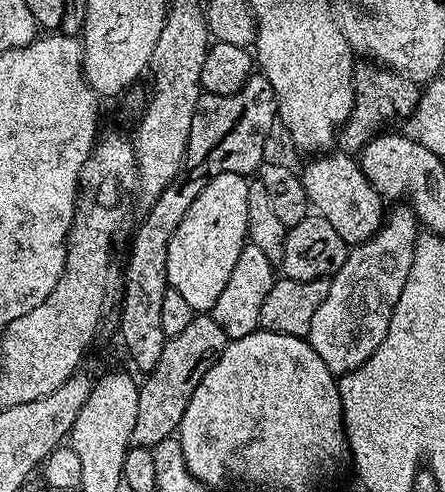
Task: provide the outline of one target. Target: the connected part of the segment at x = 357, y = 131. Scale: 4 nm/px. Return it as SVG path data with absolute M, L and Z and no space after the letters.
M359 62L355 66L355 105L349 114L347 123L343 125L338 137L337 144L344 153L358 154L364 146L380 135L383 128L394 116L406 118L415 111L419 101L420 85L416 84L400 72L391 68L384 68L382 64L374 62Z

